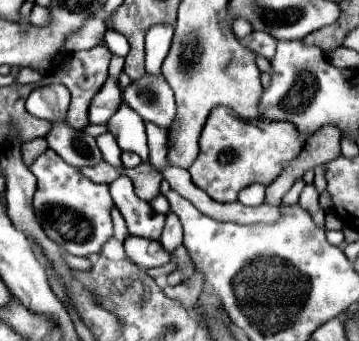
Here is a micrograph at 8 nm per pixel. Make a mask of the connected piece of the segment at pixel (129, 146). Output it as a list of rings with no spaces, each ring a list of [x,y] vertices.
[[[125,102],[113,114],[113,118],[107,122],[109,132],[117,138],[121,150],[133,150],[135,154],[141,156],[143,162],[149,164],[149,148],[147,148],[147,138],[145,138],[145,124],[141,116],[131,110]]]

